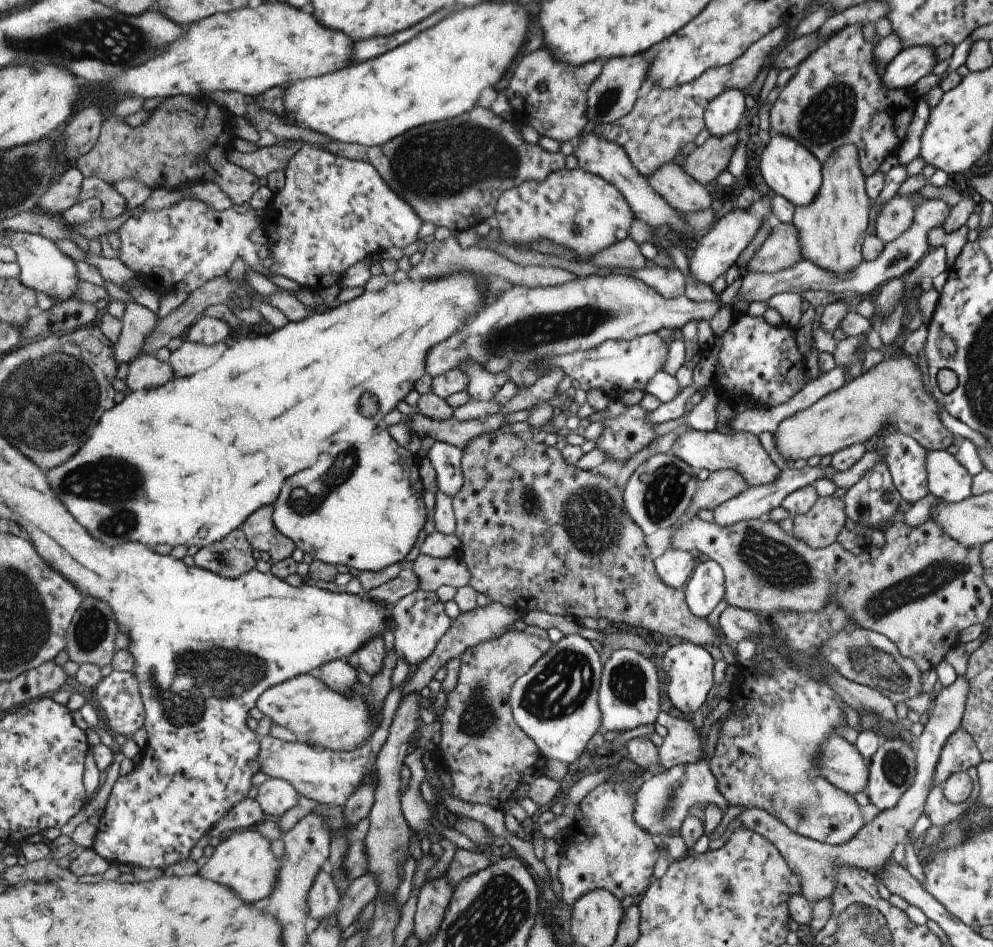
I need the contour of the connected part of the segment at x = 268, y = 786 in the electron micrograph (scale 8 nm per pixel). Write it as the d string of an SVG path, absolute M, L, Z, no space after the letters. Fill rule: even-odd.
M271 778L269 782L259 786L257 800L263 804L269 818L279 820L285 812L289 812L293 806L299 804L301 796L303 794L291 782L281 778Z

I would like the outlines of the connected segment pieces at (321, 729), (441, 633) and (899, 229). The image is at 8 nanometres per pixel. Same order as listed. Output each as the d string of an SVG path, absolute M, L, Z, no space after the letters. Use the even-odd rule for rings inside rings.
M311 672L269 688L261 694L257 708L269 716L273 724L291 730L299 742L331 752L353 752L365 746L383 724L383 716L373 712L367 692L369 688L361 680L351 692L333 690L317 672Z
M413 592L407 598L403 598L397 606L391 608L391 614L395 616L397 630L395 632L395 650L401 658L407 660L407 664L423 664L427 658L433 656L439 642L445 638L445 634L453 626L453 618L447 614L445 602L437 598L435 592Z
M907 194L907 196L893 196L889 202L883 204L881 214L875 220L875 228L873 234L883 242L889 244L895 238L899 238L905 230L909 230L909 226L913 224L913 216L917 206L923 202L925 198L919 194Z

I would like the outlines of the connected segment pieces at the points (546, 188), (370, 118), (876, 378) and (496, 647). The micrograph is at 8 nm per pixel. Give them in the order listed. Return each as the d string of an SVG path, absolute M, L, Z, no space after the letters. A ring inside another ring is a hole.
M583 168L559 170L545 182L525 182L505 192L495 216L501 230L499 242L515 246L547 238L571 248L583 262L589 262L599 250L625 240L629 236L631 222L635 220L635 214L619 188L597 174L585 172Z
M483 2L475 8L465 8L455 12L445 22L423 32L419 38L413 38L411 44L387 52L381 58L359 62L353 68L333 72L321 78L311 78L297 82L287 88L287 112L293 116L297 126L311 128L317 134L327 134L337 142L357 144L357 146L381 146L411 128L423 124L435 124L447 118L461 118L463 112L477 108L477 102L485 88L493 88L503 80L509 66L519 56L531 16L519 2Z
M905 354L881 360L877 366L847 380L839 390L829 392L807 410L783 420L773 438L785 460L805 458L815 462L825 454L833 456L839 450L863 444L879 430L909 436L927 452L945 450L953 444L955 434L941 422L939 402L927 392L921 368Z
M529 628L523 632L509 632L499 640L485 642L477 648L469 648L461 656L461 670L459 670L459 682L457 688L447 694L447 710L441 718L441 744L437 748L437 756L443 758L443 762L449 766L451 772L451 784L453 784L453 796L473 804L473 806L495 806L503 810L509 802L509 798L515 794L515 790L521 784L523 774L529 768L537 768L543 764L543 752L537 746L537 742L521 728L521 724L515 718L511 694L519 678L531 672L531 668L553 648L553 642L549 638L549 632L543 628Z

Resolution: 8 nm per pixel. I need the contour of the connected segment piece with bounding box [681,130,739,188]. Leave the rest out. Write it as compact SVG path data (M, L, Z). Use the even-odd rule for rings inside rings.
M737 130L725 134L723 138L711 136L703 146L695 148L687 156L687 160L683 162L681 168L685 170L685 174L689 174L691 178L695 178L703 186L713 188L715 186L715 178L721 172L727 170L729 158L733 156L737 144L739 144Z

